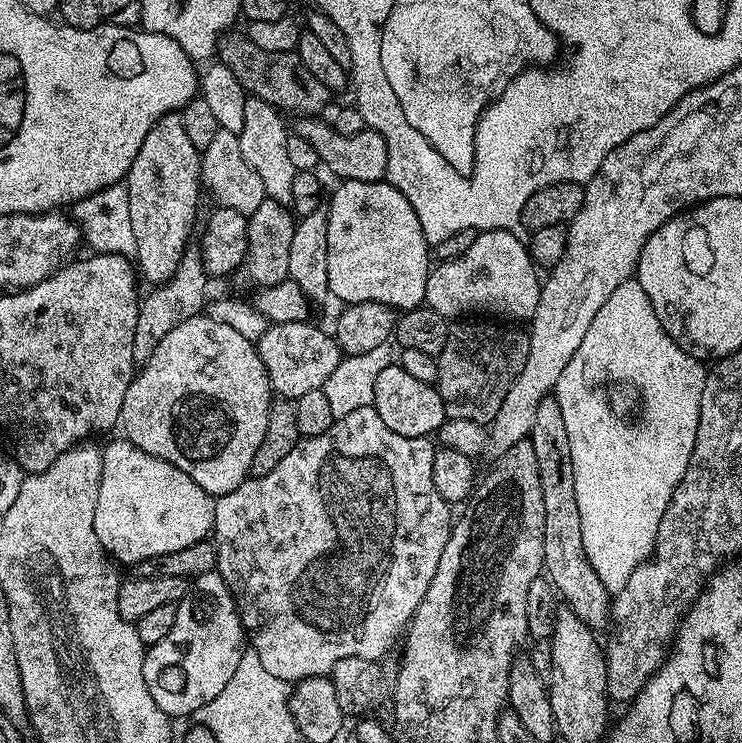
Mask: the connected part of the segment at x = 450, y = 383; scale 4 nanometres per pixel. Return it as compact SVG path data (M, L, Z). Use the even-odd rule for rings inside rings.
M456 322L449 327L448 337L446 338L446 346L443 346L440 354L436 356L436 365L438 366L438 378L436 379L436 389L440 392L440 397L444 403L444 415L449 420L457 420L458 418L466 418L466 422L478 422L482 425L492 423L494 414L498 414L498 406L502 406L502 398L506 398L506 390L510 390L510 386L514 386L514 378L518 378L518 374L522 370L522 366L526 362L526 354L528 353L528 337L522 331L515 332L512 328L499 328L499 323L488 322L492 324L464 324L468 322Z

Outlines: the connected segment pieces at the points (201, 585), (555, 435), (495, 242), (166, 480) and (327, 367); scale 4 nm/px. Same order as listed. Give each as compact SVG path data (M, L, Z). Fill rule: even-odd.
M216 571L207 572L191 581L190 594L176 605L170 634L145 651L142 678L146 678L150 698L168 717L197 715L226 690L245 651L246 633L234 598Z
M555 395L542 398L532 427L531 442L534 459L538 461L538 479L542 481L542 502L546 509L546 526L542 526L544 572L556 589L559 599L586 626L594 630L608 628L610 624L610 593L594 574L590 558L582 546L582 518L578 518L578 494L574 494L574 466L570 458L570 437L566 435L566 422L562 422L562 408Z
M496 228L493 232L480 232L470 250L453 260L439 261L429 271L424 304L447 318L464 318L467 312L489 312L492 318L509 316L528 322L538 310L541 283L541 273L528 253L527 243Z
M127 438L112 440L103 445L102 482L98 486L98 506L94 506L94 534L102 542L104 551L117 565L139 565L142 560L155 560L162 554L182 550L182 546L194 546L211 533L214 522L214 500L190 474L182 474L178 466L170 466L146 450L138 450Z
M307 319L281 324L269 323L262 338L255 341L262 366L266 366L273 393L293 402L310 390L323 388L326 378L334 374L342 359L335 335L331 331L323 332L316 324L308 323Z

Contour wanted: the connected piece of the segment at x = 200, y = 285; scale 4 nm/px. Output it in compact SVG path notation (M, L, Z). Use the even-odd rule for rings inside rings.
M196 246L185 248L182 262L174 272L174 278L170 278L165 284L155 285L151 289L152 293L145 295L140 301L138 326L134 326L134 358L137 365L143 366L148 361L158 342L162 342L162 338L166 338L166 334L170 334L174 326L205 311L206 301L209 299L208 283L210 277L204 268L204 253Z

